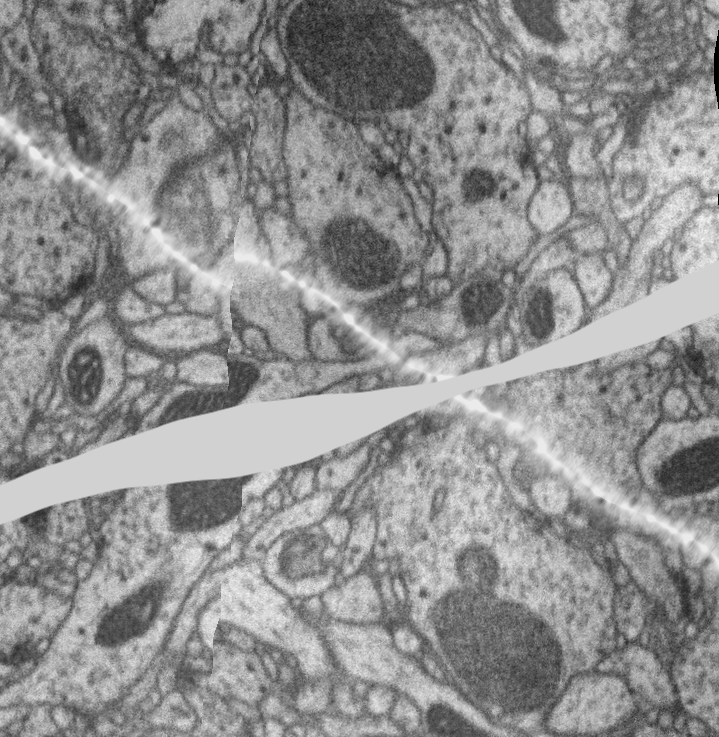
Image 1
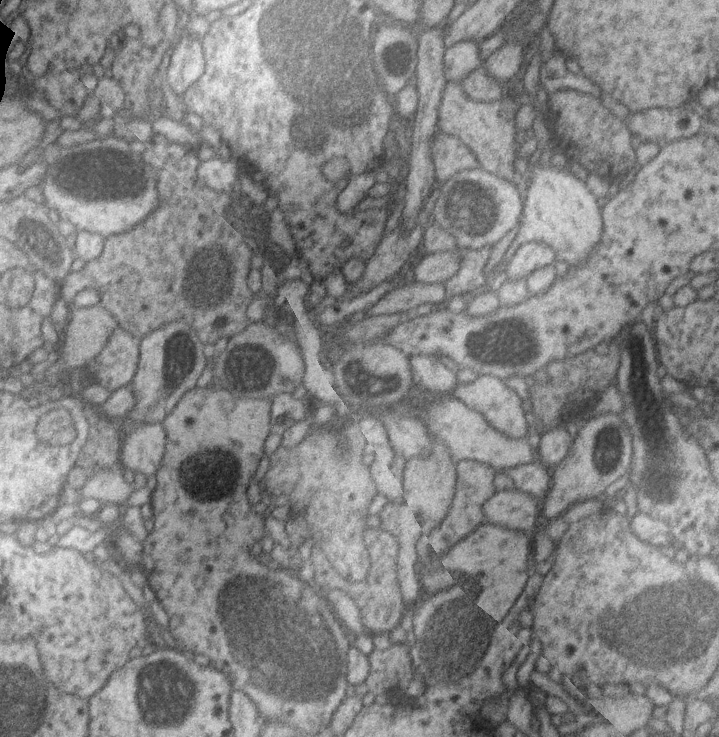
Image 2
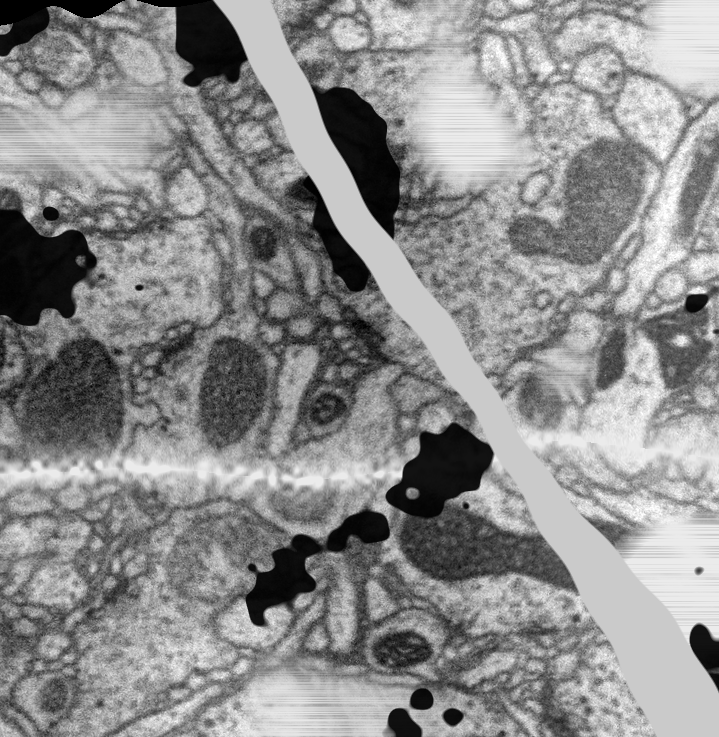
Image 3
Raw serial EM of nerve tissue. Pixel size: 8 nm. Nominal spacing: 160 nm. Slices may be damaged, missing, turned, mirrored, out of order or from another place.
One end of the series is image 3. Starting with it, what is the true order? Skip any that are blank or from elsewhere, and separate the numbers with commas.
3, 1, 2

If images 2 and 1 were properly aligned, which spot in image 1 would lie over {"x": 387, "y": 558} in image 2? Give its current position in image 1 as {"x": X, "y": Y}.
{"x": 276, "y": 159}

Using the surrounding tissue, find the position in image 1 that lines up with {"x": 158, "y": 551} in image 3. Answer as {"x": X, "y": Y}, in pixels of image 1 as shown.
{"x": 206, "y": 140}

